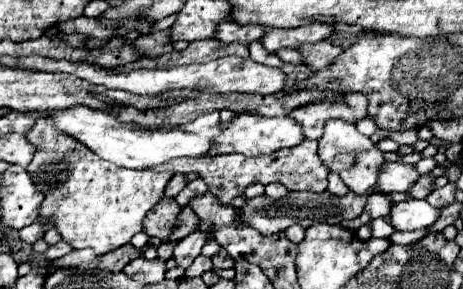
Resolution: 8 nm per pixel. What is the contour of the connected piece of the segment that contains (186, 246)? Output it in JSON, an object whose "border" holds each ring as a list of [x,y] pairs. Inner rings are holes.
{"border":[[[195,230],[191,232],[187,238],[183,238],[177,246],[175,246],[175,260],[177,260],[177,266],[181,268],[189,268],[191,262],[195,260],[195,256],[201,254],[201,248],[203,244],[207,242],[207,234],[203,230]]]}

